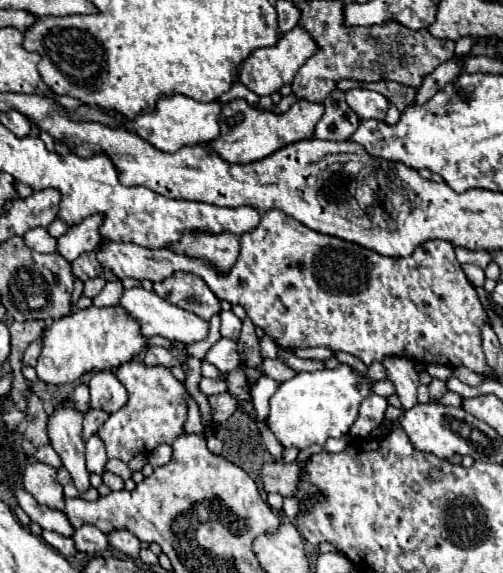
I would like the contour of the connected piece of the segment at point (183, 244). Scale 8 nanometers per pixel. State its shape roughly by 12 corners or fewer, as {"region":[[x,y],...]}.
{"region":[[184,233],[170,249],[228,271],[240,243],[232,233]]}

